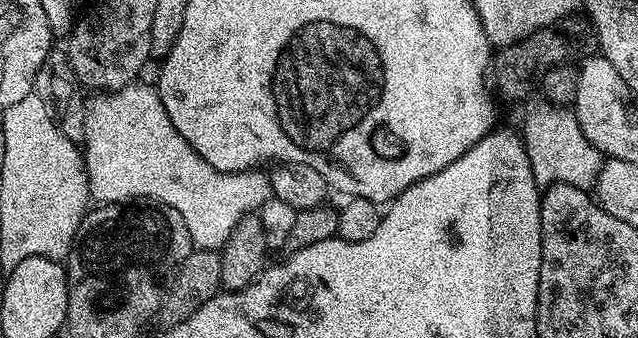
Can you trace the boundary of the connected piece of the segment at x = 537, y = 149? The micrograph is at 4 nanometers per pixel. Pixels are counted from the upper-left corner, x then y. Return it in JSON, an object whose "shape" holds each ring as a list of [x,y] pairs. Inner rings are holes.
{"shape":[[[545,100],[538,101],[528,106],[521,129],[523,146],[536,183],[541,186],[569,183],[583,189],[592,187],[603,161],[599,150],[585,139],[574,111]]]}

